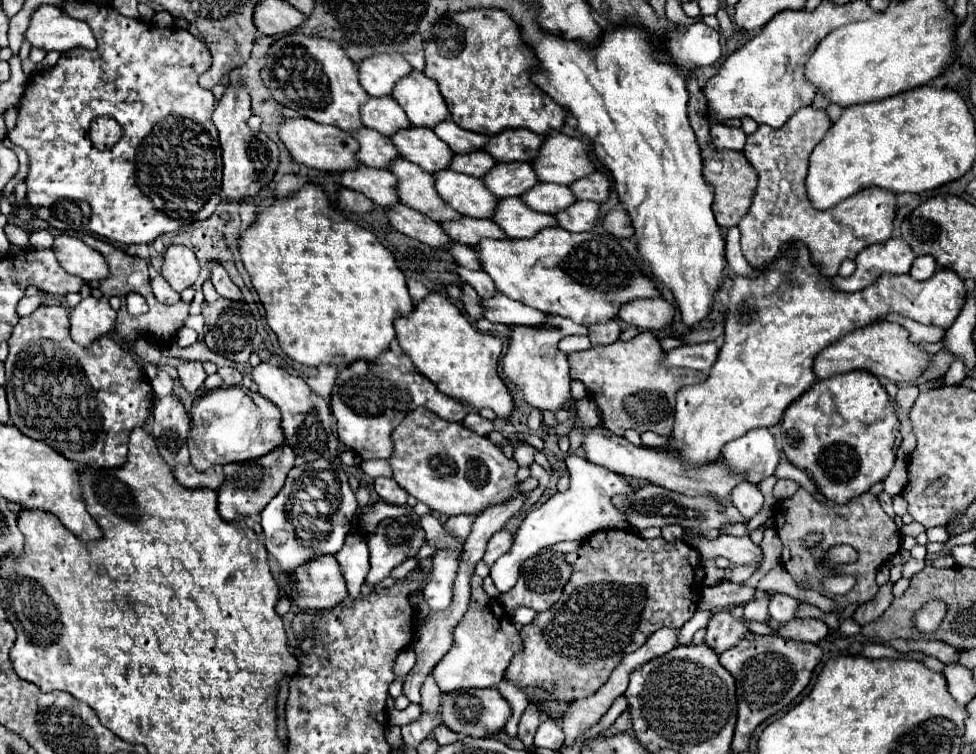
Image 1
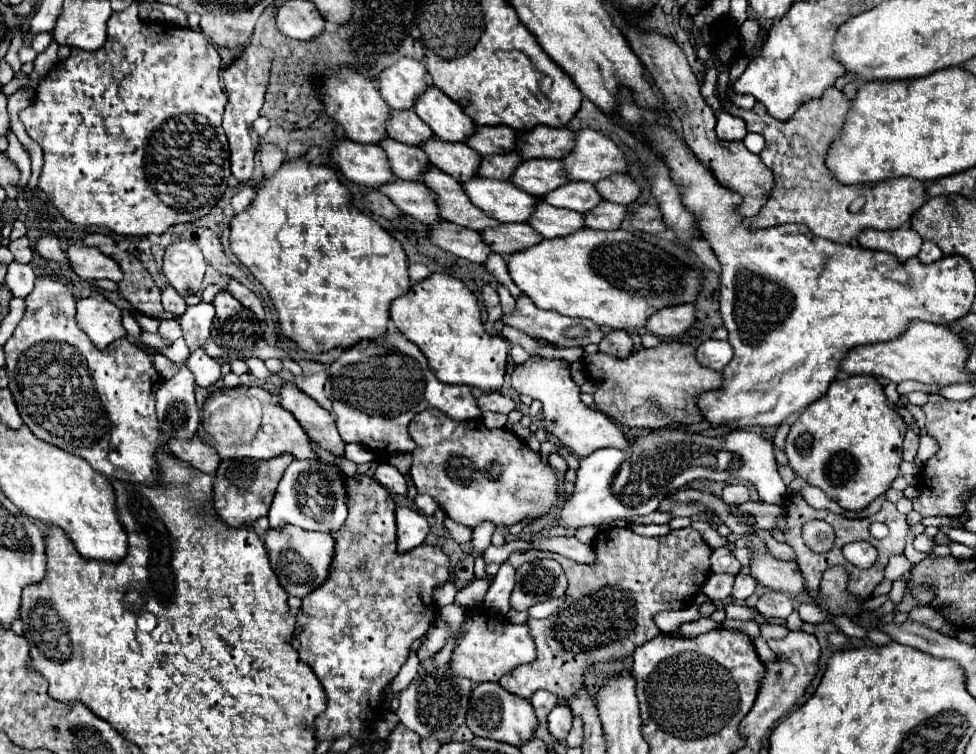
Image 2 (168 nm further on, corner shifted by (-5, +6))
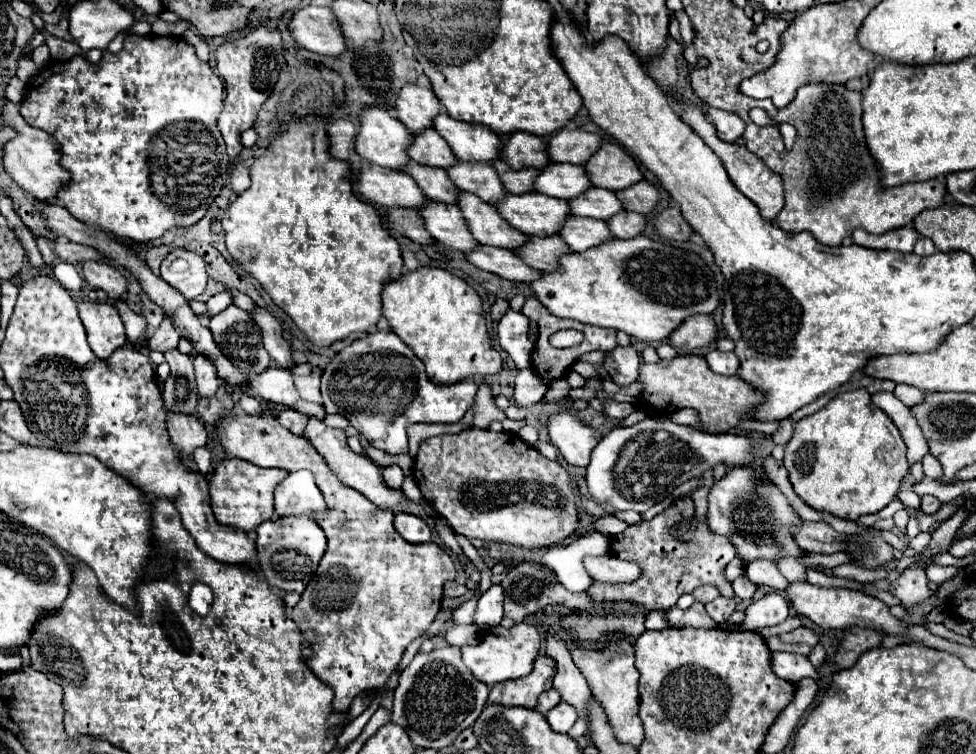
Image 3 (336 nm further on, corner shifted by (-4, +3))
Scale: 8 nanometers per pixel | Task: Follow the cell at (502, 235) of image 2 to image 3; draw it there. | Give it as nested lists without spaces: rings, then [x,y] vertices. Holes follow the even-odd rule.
[[[549,236],[549,238],[529,238],[529,242],[515,250],[515,254],[529,264],[531,268],[539,272],[555,272],[557,270],[557,258],[569,254],[569,246],[559,240],[559,236]]]

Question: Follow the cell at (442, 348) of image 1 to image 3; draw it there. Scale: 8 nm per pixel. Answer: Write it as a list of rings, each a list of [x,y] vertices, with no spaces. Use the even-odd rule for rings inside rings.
[[[417,268],[415,272],[405,272],[395,282],[387,282],[381,292],[381,302],[383,316],[387,318],[391,330],[405,344],[409,344],[409,348],[413,348],[413,352],[425,364],[429,380],[437,384],[455,384],[457,380],[463,380],[467,376],[493,376],[501,372],[501,354],[495,352],[489,344],[481,298],[463,278],[457,278],[441,268]]]

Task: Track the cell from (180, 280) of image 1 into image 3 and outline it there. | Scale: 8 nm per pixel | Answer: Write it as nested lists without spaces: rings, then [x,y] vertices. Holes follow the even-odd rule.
[[[175,248],[163,262],[161,262],[161,278],[179,290],[187,300],[195,300],[207,284],[205,264],[203,258],[195,252]]]

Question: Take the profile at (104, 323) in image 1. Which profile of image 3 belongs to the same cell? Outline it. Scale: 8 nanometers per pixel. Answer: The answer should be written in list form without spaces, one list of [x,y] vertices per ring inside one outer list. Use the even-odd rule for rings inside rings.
[[[81,302],[79,316],[87,330],[87,342],[97,358],[105,360],[117,348],[127,344],[125,326],[115,306],[103,302]]]

